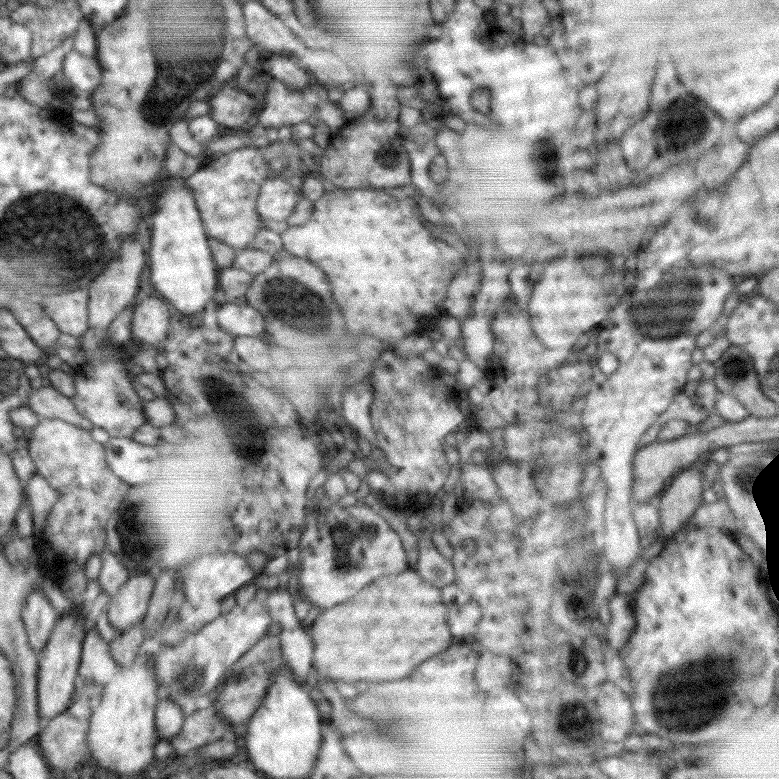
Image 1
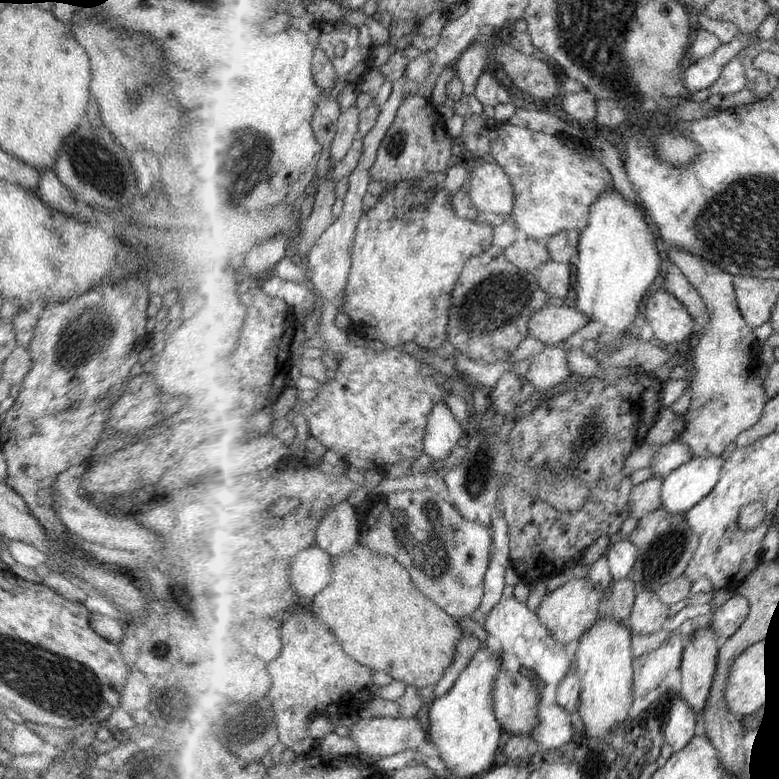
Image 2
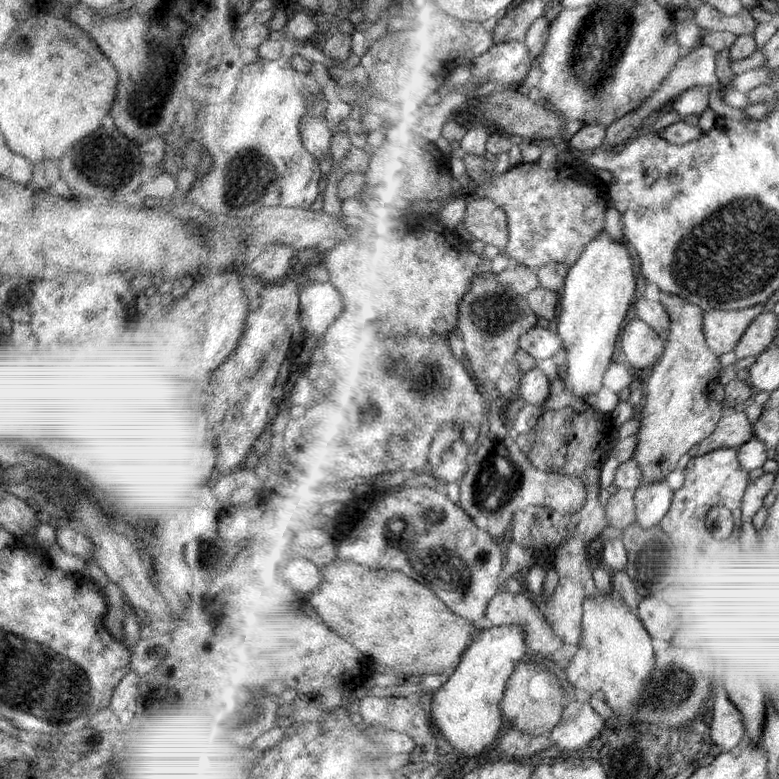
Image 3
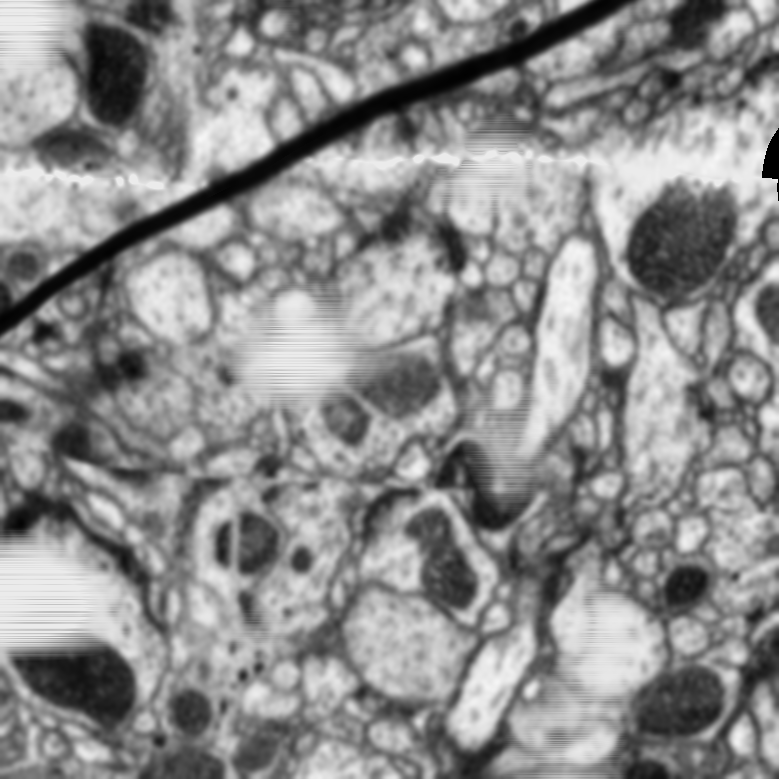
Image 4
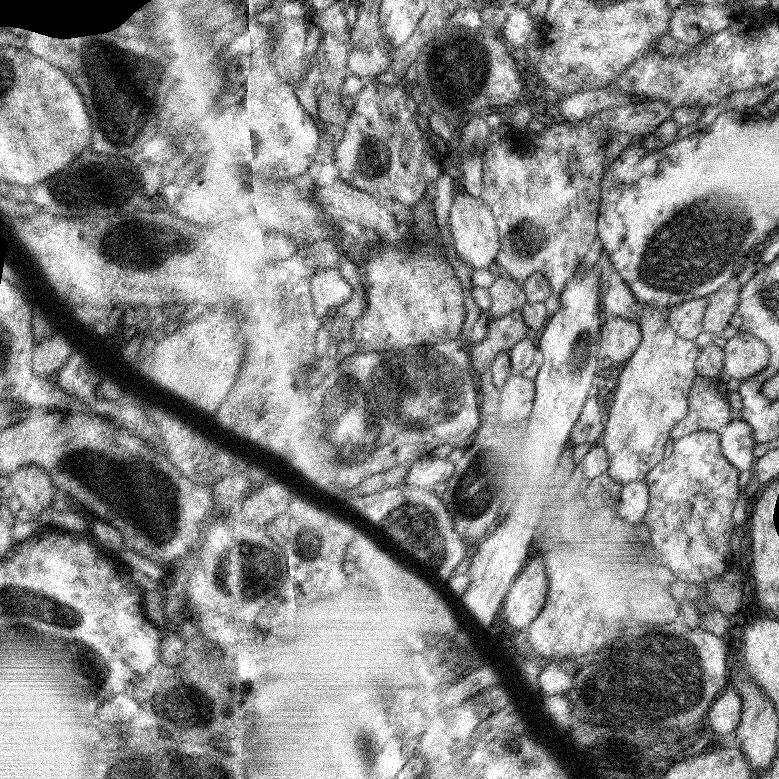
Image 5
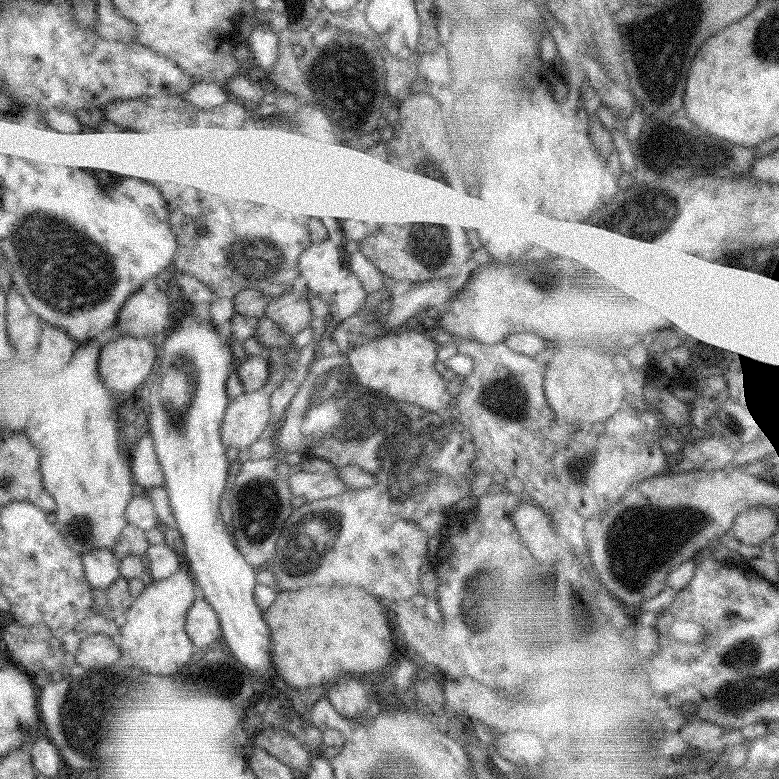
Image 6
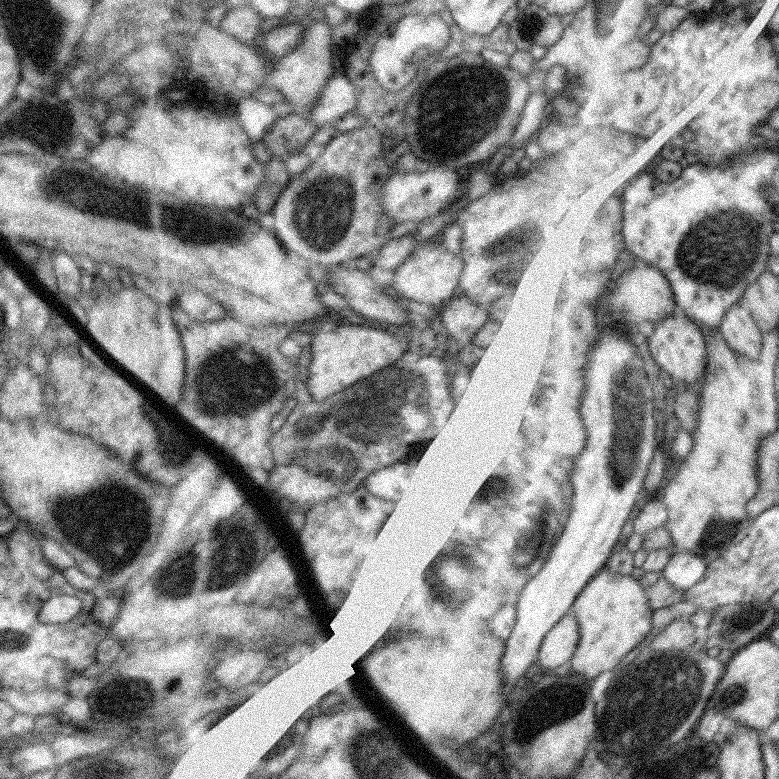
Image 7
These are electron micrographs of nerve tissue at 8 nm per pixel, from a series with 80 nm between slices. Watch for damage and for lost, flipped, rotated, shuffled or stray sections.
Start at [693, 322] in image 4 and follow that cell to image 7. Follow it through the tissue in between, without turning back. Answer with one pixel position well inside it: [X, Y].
[743, 333]

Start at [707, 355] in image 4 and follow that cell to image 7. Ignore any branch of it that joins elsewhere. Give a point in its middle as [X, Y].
[766, 300]

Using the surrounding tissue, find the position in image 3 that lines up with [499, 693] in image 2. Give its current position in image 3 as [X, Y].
[503, 684]

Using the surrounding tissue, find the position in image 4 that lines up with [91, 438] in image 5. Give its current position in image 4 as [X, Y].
[30, 393]

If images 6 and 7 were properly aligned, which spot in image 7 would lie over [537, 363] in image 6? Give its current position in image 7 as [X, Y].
[193, 328]

